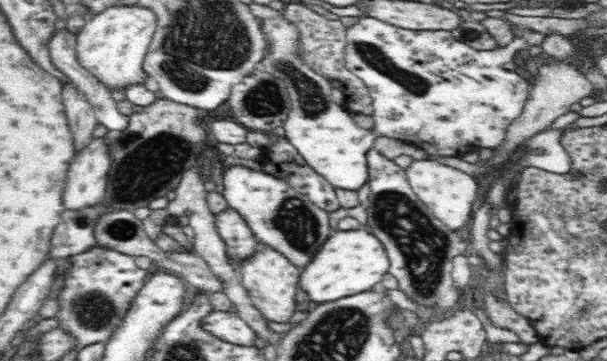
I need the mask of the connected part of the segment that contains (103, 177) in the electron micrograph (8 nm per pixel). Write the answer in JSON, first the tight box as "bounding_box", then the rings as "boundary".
{"bounding_box":[64,137,112,209],"boundary":[[[102,137],[93,138],[69,164],[64,206],[83,209],[104,202],[112,165],[108,142]]]}

